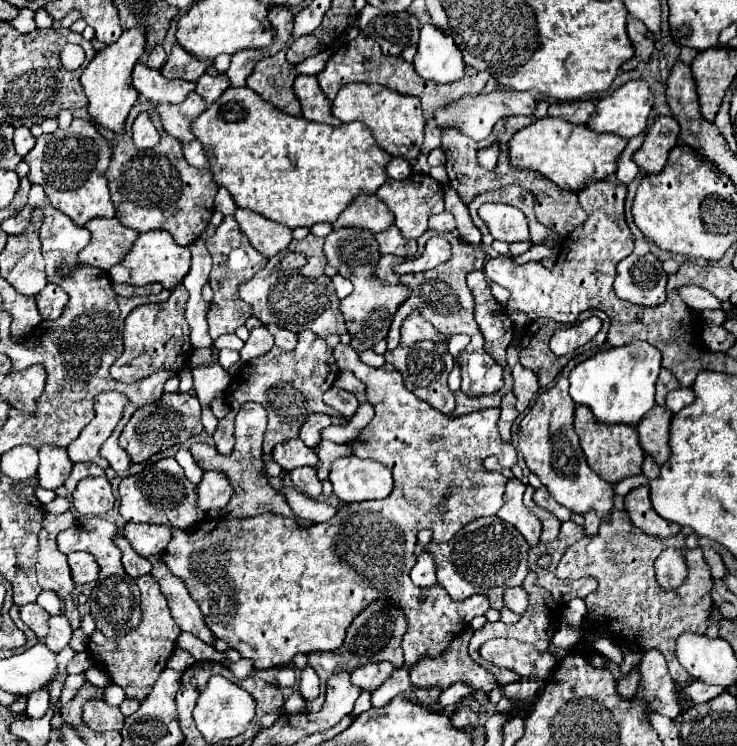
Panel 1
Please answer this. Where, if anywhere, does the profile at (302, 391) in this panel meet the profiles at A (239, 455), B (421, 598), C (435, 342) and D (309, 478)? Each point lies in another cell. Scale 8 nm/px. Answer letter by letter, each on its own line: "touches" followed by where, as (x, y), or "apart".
A: touches (234, 428)
B: touches (335, 359)
C: apart
D: apart

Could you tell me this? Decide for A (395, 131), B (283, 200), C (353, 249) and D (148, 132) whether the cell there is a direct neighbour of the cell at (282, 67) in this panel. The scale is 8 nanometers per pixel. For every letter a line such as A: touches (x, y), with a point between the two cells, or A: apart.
A: apart
B: touches (271, 103)
C: apart
D: apart

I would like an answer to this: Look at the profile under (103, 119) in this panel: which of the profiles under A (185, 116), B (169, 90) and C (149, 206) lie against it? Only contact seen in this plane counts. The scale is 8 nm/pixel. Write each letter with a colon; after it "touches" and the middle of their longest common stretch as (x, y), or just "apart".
A: apart
B: touches (131, 79)
C: touches (124, 124)

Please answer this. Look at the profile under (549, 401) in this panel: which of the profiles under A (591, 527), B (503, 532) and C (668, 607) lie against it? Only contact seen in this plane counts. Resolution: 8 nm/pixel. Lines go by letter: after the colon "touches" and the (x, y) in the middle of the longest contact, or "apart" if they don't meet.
A: touches (595, 514)
B: apart
C: touches (609, 517)

